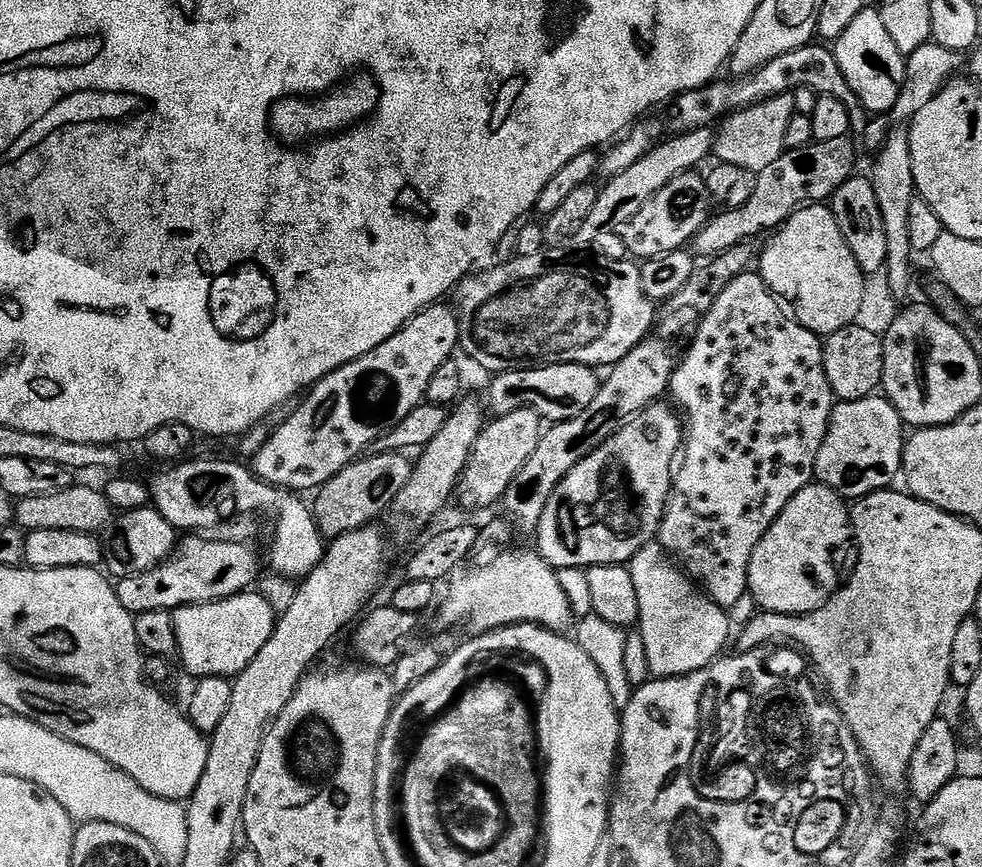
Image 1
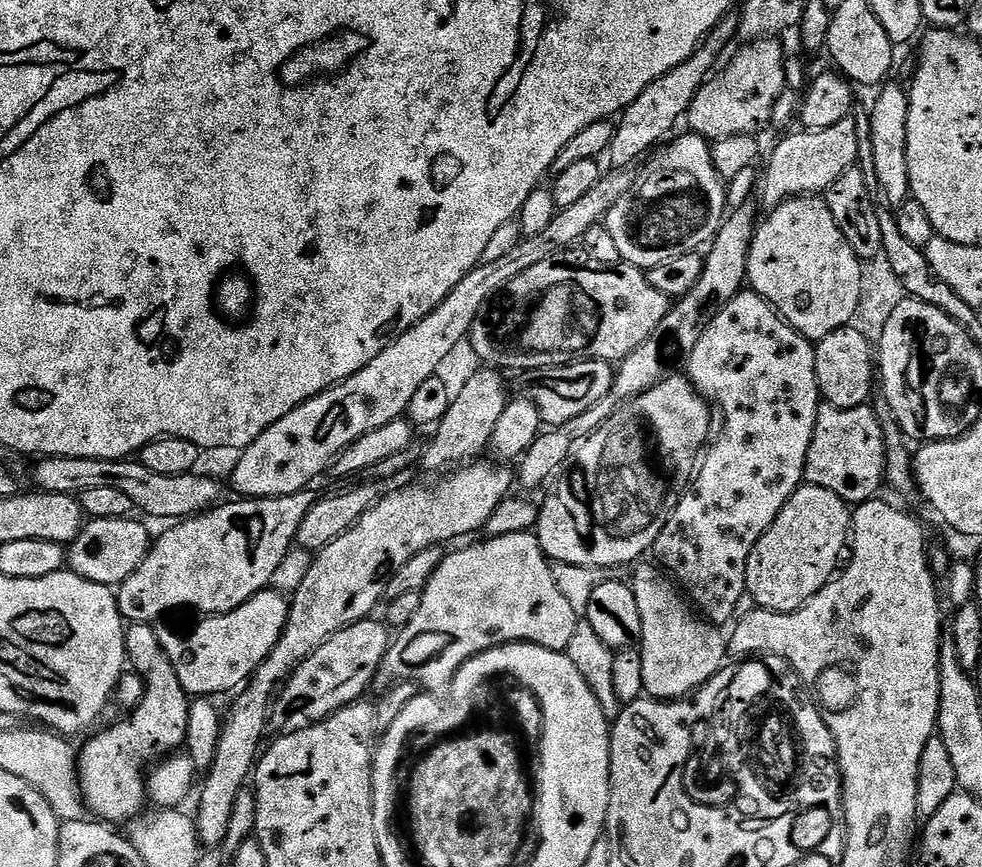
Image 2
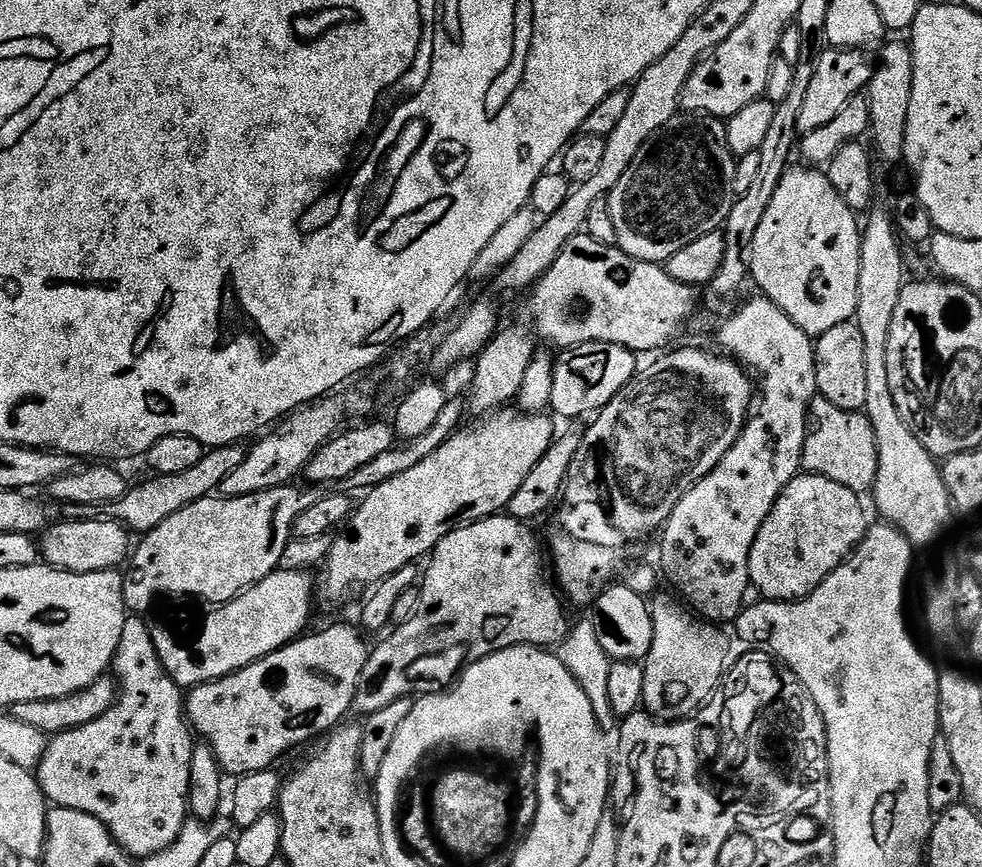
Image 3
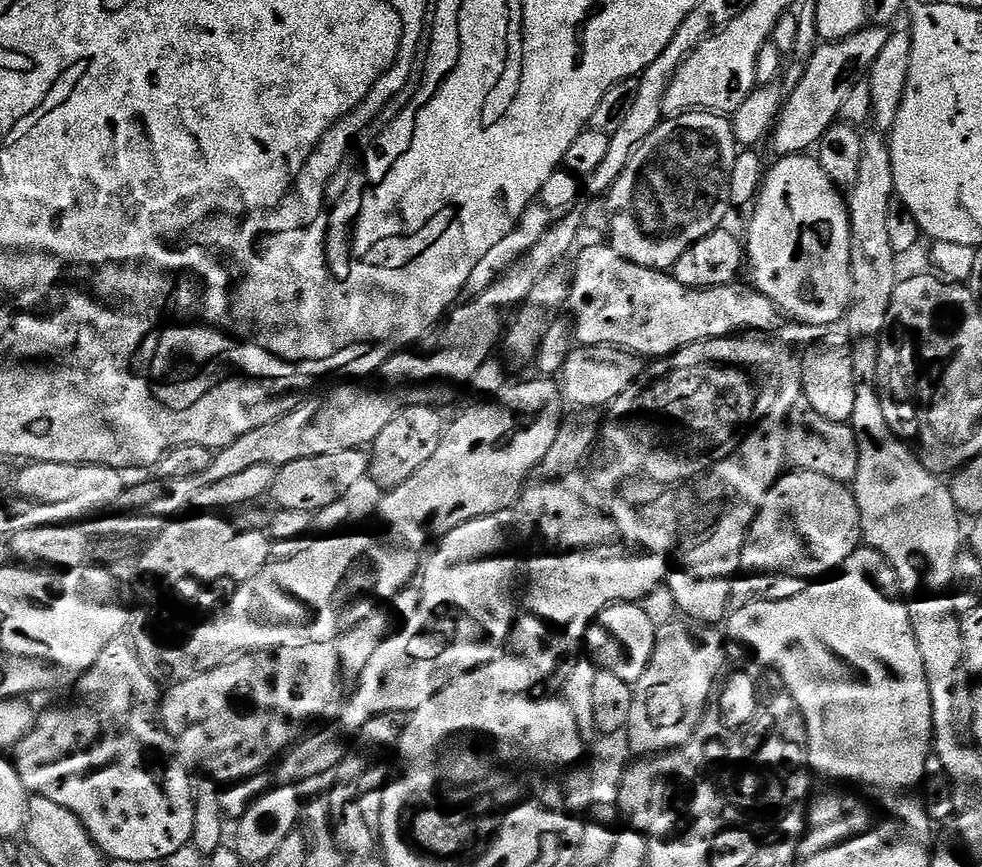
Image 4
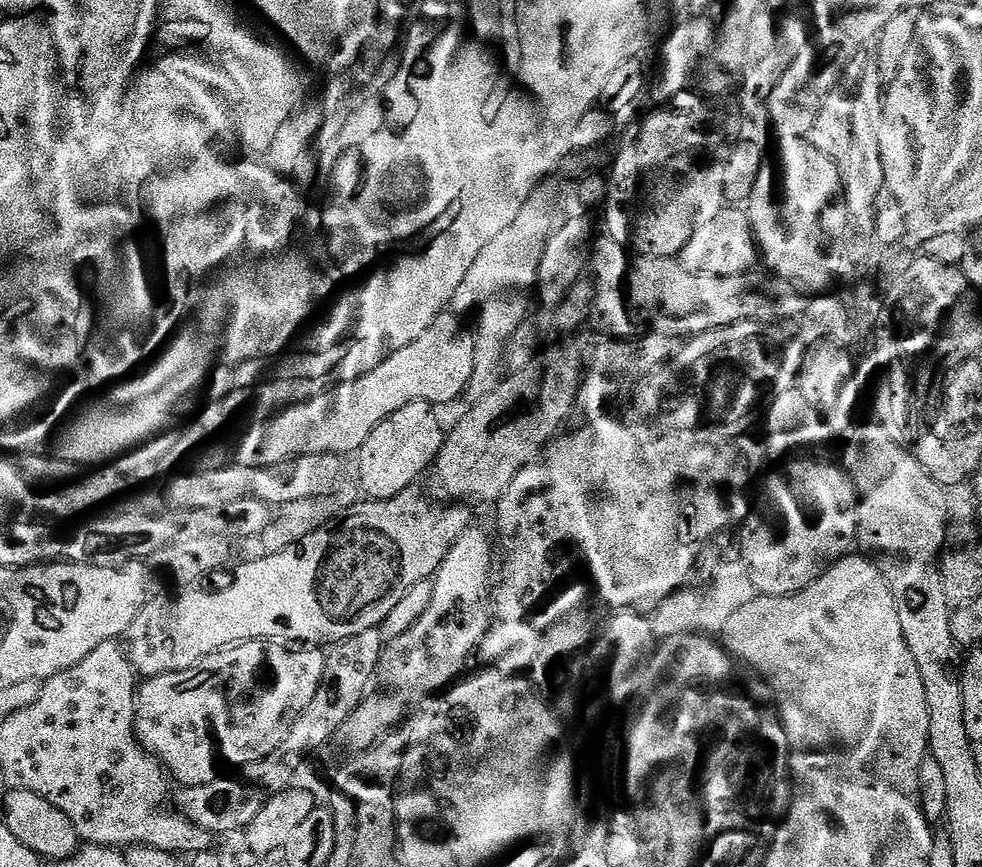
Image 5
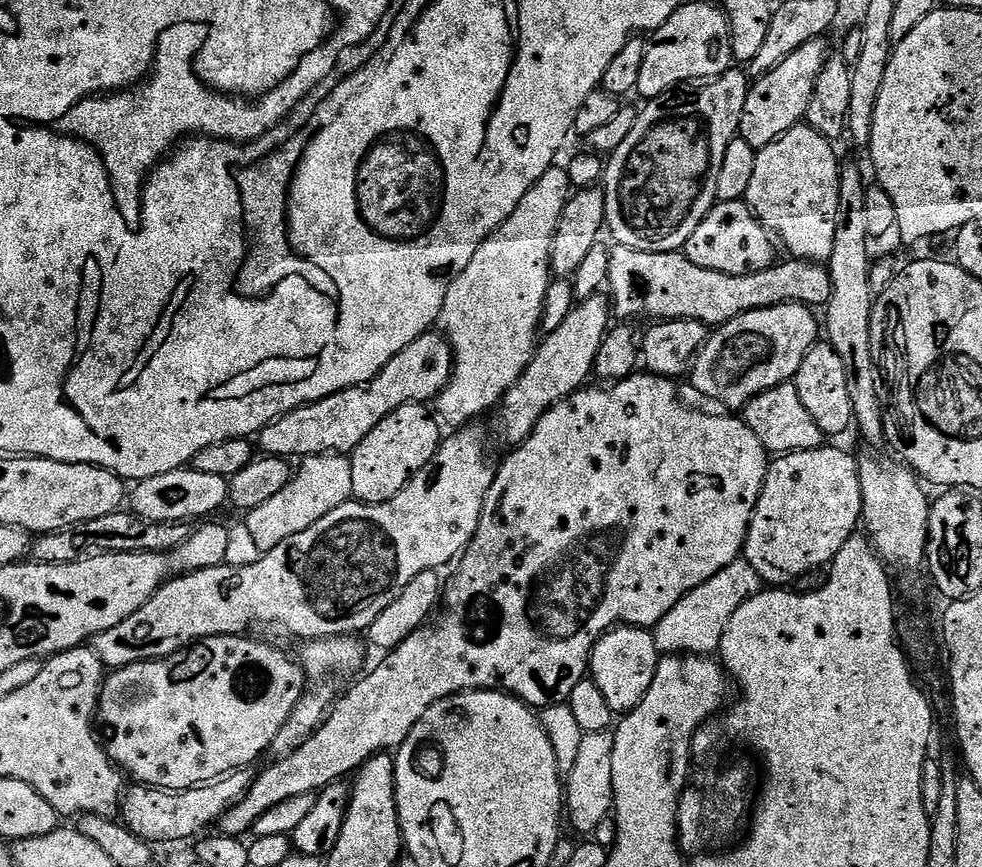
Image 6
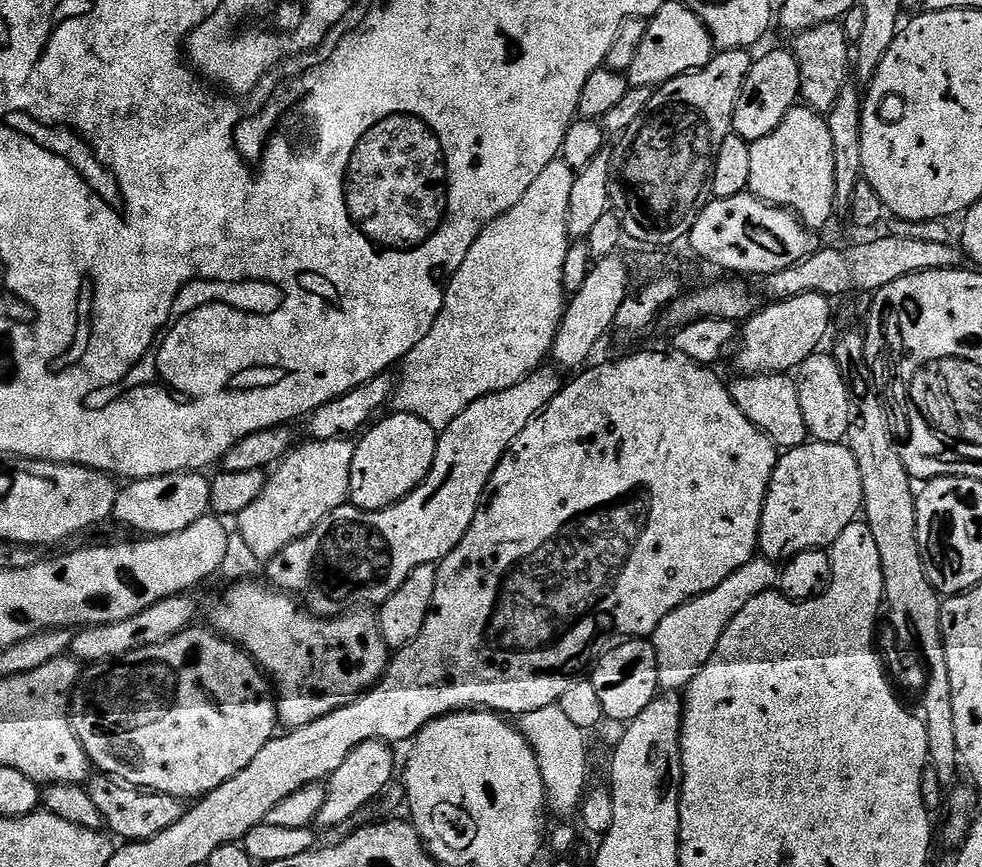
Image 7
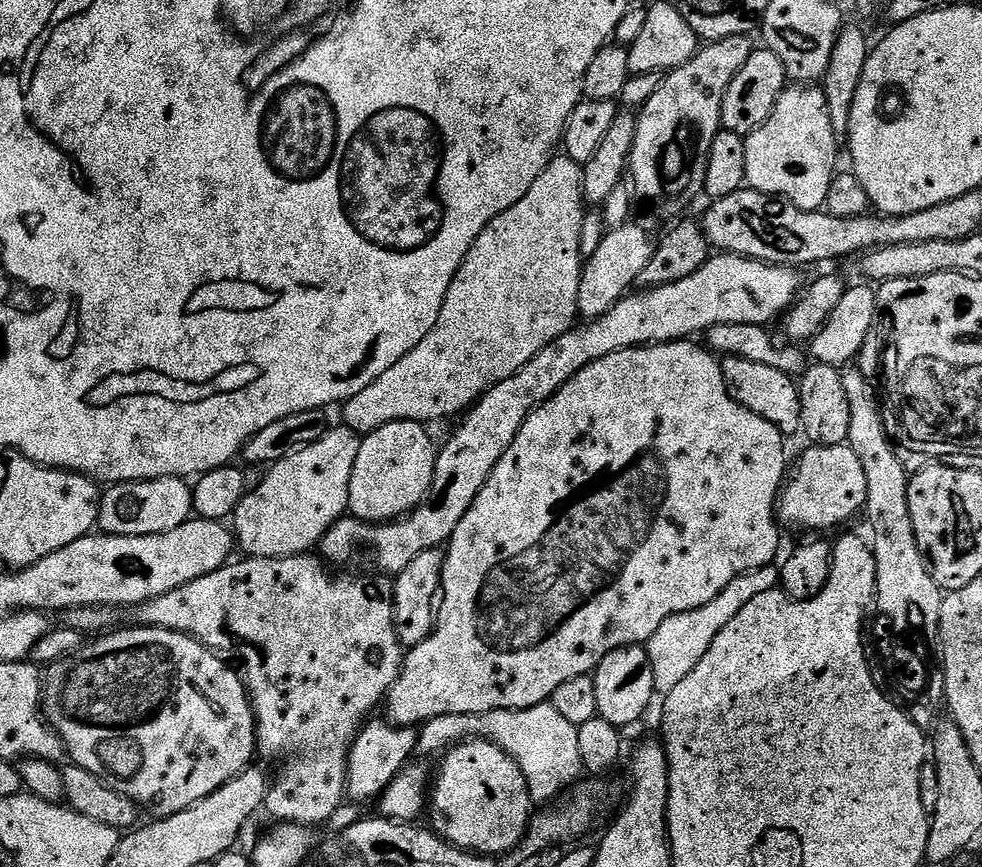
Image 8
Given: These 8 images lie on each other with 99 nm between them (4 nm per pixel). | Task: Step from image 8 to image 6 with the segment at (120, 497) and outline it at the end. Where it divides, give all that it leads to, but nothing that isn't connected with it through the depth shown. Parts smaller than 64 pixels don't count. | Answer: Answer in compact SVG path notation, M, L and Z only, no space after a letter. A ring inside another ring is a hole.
M191 466L174 470L170 474L158 474L154 478L146 478L135 485L130 492L130 508L135 515L144 520L154 522L199 521L208 518L211 512L219 510L223 504L229 503L228 480L218 474L202 474L195 472Z

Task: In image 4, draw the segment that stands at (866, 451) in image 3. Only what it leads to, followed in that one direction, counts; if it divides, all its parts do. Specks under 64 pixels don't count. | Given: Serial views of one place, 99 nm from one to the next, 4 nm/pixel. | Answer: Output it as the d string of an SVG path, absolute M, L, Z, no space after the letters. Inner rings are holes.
M801 398L790 410L784 437L787 463L793 469L826 474L826 478L834 478L840 484L851 485L855 481L860 451L851 423L830 422L830 418L822 418L818 410L811 408L807 400Z

